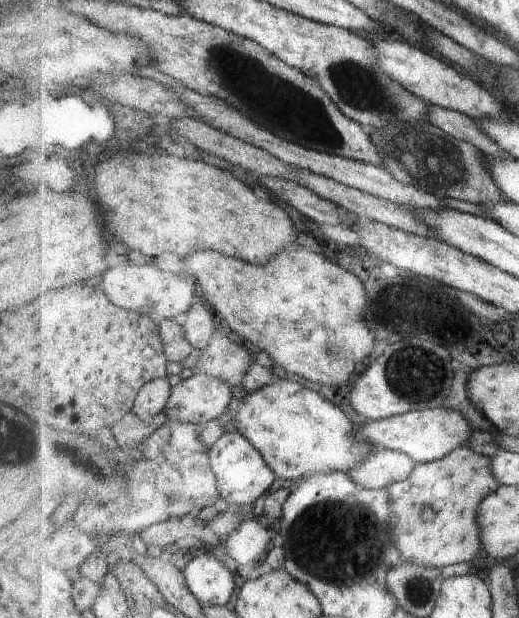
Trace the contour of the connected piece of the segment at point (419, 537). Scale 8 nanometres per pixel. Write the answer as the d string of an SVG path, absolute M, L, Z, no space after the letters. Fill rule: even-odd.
M468 445L459 447L453 454L440 461L418 463L417 468L407 480L388 486L393 500L391 534L401 552L404 564L415 562L429 568L447 568L459 562L474 562L485 548L483 530L479 524L479 506L485 498L495 494L503 484L493 472L493 457L479 454Z

